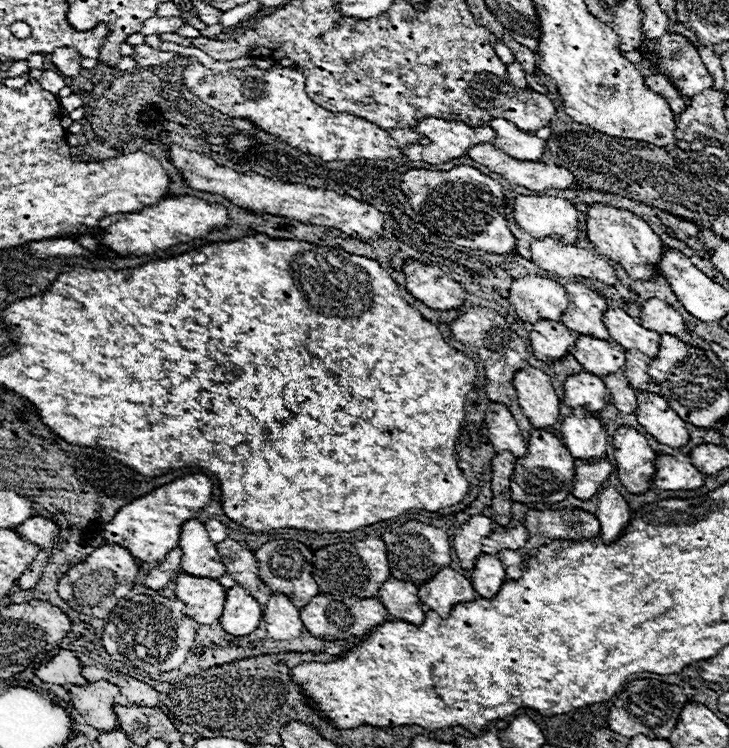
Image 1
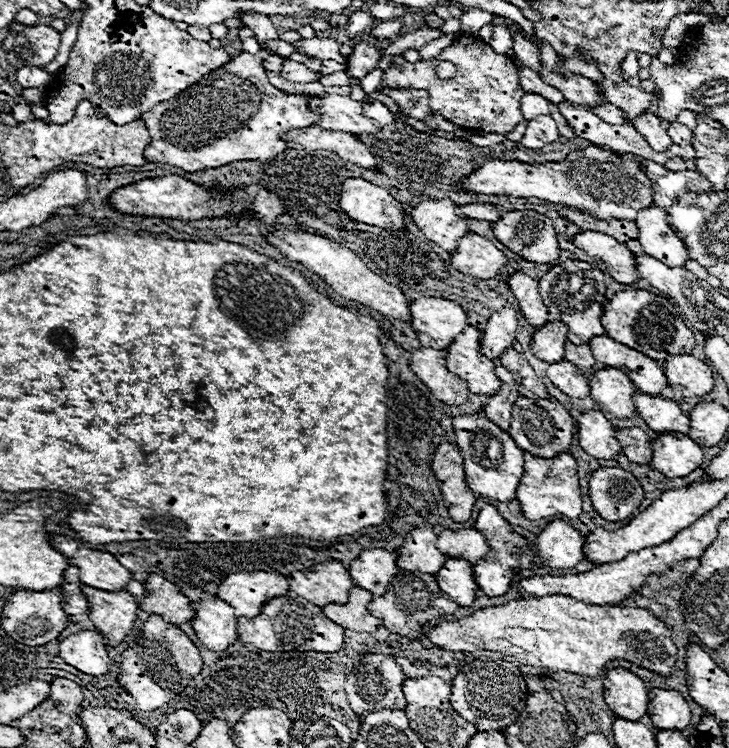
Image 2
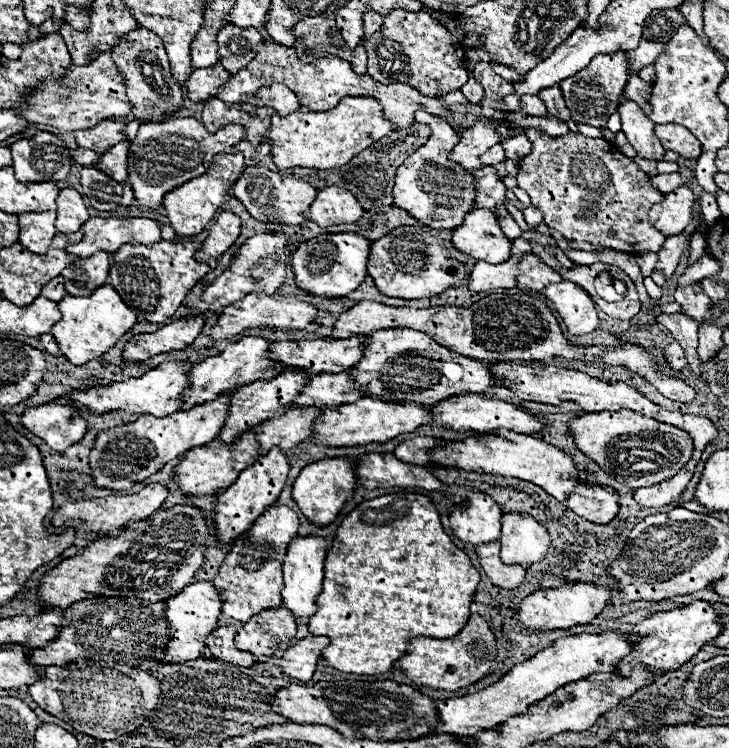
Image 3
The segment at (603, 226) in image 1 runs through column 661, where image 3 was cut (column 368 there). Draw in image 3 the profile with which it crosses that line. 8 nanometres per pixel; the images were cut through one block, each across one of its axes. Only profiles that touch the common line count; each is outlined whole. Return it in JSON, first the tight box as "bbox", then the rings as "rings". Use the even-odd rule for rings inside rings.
{"bbox":[292,234,370,296],"rings":[[[320,234],[308,242],[302,242],[298,250],[292,254],[292,266],[296,274],[296,282],[302,290],[316,294],[316,296],[344,296],[344,292],[352,292],[358,288],[360,282],[368,276],[366,262],[370,256],[370,240],[354,234]]]}

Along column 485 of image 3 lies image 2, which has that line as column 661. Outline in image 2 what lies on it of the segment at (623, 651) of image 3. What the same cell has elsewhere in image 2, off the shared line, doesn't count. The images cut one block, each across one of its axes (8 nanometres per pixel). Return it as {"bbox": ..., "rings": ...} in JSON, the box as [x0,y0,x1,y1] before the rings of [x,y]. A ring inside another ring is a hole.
{"bbox":[648,688,692,730],"rings":[[[652,688],[648,698],[650,698],[650,702],[648,702],[648,716],[652,718],[652,724],[658,730],[660,728],[684,730],[690,724],[692,712],[690,712],[690,706],[682,698],[680,692]]]}

